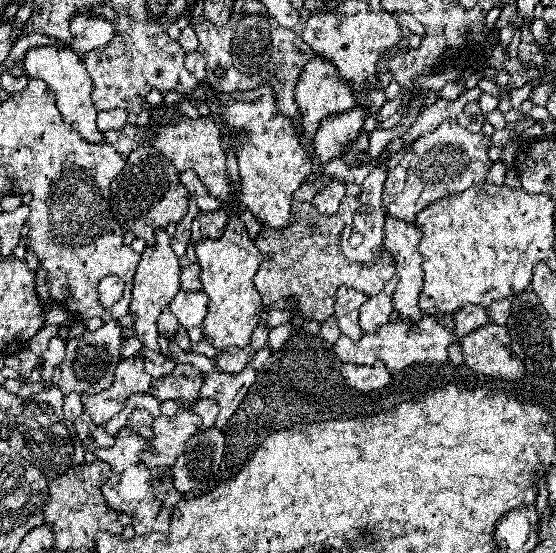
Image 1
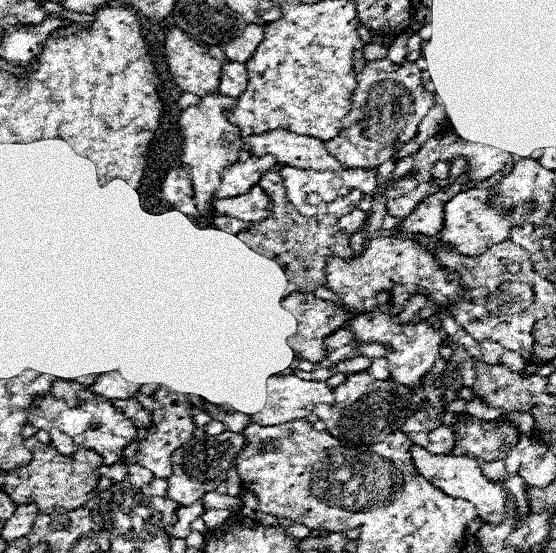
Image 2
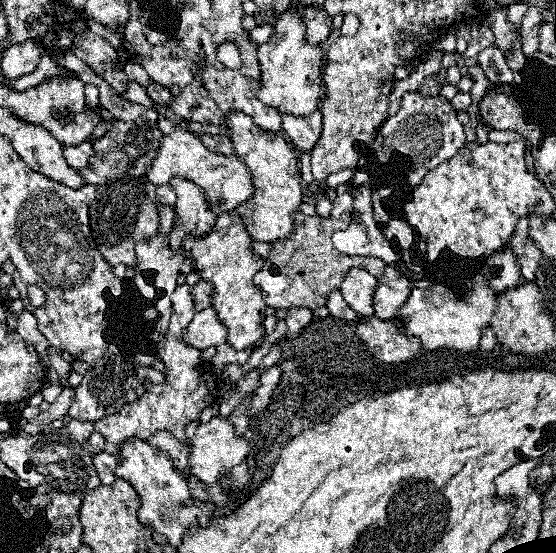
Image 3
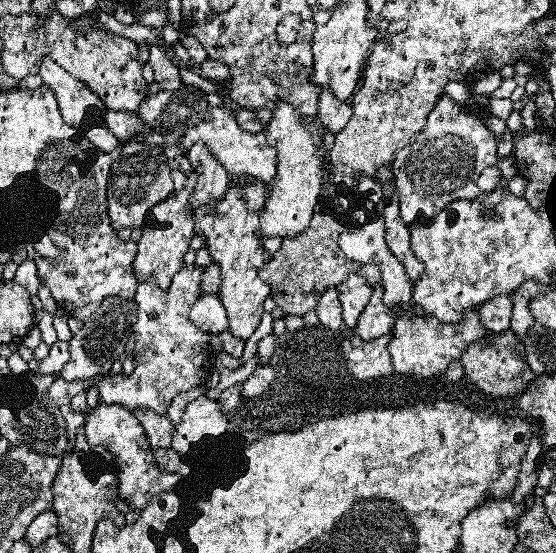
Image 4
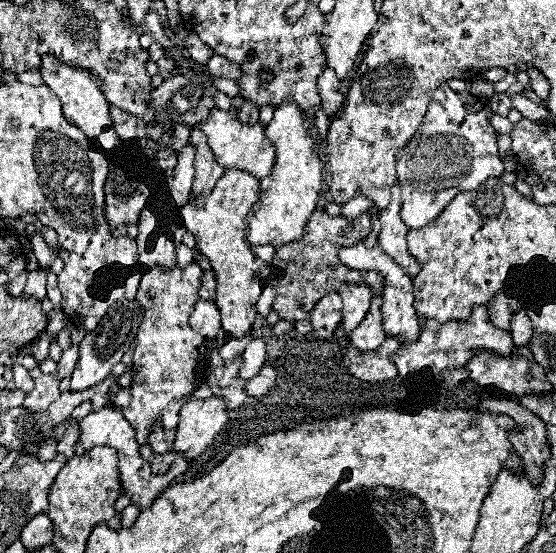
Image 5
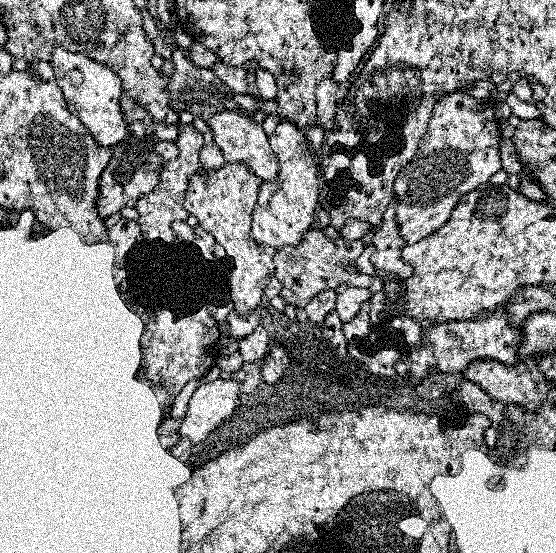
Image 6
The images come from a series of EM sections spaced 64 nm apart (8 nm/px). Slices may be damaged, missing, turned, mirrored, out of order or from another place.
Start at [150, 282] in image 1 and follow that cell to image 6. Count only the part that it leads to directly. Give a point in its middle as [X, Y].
[158, 209]

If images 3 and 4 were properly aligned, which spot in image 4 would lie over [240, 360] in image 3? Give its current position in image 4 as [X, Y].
[232, 352]

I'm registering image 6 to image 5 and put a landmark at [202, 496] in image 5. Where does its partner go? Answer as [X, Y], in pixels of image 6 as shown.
[192, 492]

